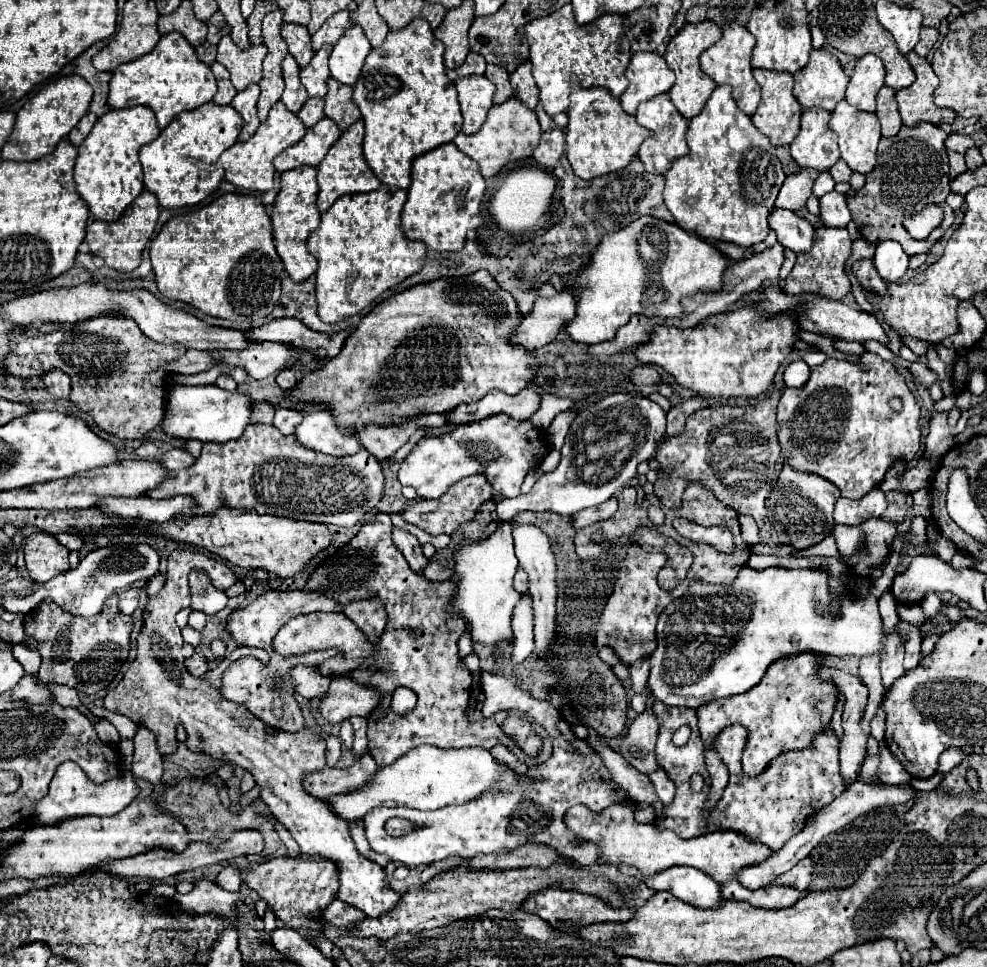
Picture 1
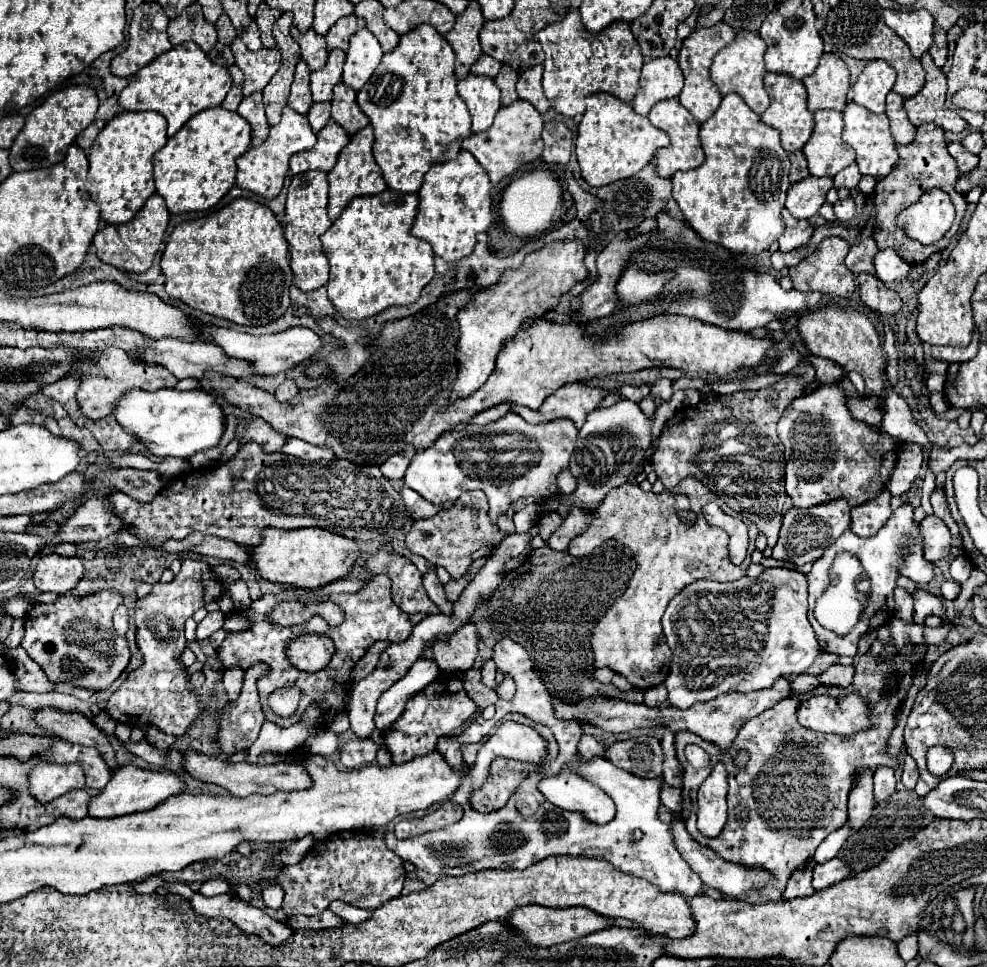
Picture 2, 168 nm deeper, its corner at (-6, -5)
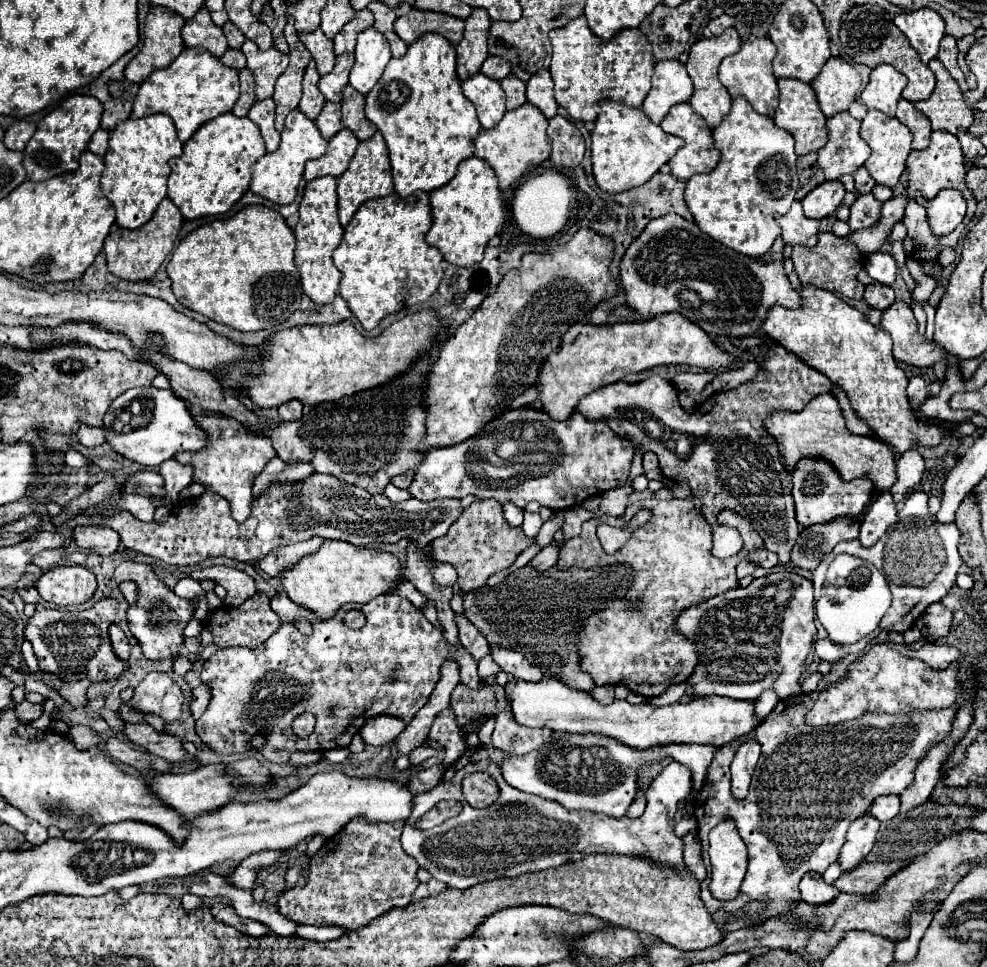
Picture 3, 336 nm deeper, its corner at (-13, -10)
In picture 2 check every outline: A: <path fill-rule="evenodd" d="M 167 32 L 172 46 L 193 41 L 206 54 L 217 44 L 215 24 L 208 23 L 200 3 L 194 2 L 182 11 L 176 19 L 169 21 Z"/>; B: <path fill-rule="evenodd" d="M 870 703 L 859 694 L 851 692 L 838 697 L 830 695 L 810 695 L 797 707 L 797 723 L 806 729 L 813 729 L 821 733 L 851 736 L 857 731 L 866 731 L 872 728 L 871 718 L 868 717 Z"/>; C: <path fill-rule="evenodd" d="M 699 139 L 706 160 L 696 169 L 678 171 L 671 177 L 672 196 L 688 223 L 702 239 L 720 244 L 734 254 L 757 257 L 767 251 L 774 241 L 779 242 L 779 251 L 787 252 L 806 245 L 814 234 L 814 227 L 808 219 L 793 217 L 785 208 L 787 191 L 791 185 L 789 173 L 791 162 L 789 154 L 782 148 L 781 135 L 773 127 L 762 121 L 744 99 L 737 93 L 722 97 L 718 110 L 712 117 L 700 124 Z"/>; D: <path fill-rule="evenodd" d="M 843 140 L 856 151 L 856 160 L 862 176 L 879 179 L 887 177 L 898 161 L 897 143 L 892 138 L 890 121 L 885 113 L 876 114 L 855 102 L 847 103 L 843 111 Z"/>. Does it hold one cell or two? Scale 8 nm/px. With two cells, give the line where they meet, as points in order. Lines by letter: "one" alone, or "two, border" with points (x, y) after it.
A: one
B: one
C: two, border (785, 208), (782, 211), (784, 227), (777, 240)
D: one

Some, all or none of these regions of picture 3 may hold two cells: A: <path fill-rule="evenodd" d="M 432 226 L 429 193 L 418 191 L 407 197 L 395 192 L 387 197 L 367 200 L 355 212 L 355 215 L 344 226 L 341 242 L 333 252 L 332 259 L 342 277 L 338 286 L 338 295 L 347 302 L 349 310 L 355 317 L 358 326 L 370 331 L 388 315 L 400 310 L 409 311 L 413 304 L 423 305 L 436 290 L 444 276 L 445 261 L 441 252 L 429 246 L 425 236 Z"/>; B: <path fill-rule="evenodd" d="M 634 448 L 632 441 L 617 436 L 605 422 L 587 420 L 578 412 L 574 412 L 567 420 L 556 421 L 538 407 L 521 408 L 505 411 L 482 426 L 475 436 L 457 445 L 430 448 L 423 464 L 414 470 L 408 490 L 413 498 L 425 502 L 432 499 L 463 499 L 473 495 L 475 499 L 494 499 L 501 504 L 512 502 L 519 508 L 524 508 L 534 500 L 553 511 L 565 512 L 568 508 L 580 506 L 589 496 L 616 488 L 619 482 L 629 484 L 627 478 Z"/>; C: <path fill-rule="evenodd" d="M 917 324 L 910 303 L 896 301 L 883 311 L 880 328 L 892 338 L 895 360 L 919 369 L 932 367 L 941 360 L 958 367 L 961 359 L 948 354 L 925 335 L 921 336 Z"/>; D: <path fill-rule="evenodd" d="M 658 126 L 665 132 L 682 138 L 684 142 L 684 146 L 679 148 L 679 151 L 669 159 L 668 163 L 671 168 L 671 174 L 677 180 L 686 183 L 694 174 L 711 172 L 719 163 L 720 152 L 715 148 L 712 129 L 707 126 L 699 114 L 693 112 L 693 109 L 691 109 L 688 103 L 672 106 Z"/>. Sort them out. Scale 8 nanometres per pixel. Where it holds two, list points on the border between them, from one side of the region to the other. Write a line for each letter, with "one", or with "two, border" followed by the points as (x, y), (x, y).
A: one
B: one
C: one
D: one

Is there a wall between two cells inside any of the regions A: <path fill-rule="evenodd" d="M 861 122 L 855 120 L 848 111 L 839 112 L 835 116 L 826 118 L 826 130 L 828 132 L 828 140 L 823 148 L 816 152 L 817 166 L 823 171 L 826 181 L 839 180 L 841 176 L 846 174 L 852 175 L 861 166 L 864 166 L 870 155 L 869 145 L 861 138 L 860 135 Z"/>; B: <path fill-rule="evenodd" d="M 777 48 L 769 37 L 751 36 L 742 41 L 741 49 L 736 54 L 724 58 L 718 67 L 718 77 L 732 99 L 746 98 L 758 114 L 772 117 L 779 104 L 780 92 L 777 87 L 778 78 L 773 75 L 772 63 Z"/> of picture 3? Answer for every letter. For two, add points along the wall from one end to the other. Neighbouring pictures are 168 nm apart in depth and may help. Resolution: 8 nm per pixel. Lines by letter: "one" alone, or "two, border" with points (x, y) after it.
A: one
B: one

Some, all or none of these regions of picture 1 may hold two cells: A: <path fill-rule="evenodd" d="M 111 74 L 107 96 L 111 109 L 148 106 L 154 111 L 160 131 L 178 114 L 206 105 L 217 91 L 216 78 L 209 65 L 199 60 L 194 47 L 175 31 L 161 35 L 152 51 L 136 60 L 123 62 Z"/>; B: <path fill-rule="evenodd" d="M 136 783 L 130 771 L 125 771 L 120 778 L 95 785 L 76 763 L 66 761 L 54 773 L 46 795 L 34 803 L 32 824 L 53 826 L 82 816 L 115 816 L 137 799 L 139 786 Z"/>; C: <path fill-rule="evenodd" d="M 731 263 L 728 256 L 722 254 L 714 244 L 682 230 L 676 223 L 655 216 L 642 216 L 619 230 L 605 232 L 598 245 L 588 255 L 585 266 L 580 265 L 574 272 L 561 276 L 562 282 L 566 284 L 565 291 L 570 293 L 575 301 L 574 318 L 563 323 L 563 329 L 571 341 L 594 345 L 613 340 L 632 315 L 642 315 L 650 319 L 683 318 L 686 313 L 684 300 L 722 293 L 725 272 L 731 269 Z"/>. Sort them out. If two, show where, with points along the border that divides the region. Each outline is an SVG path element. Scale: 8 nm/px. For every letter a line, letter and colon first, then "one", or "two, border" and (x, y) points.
A: one
B: one
C: one

